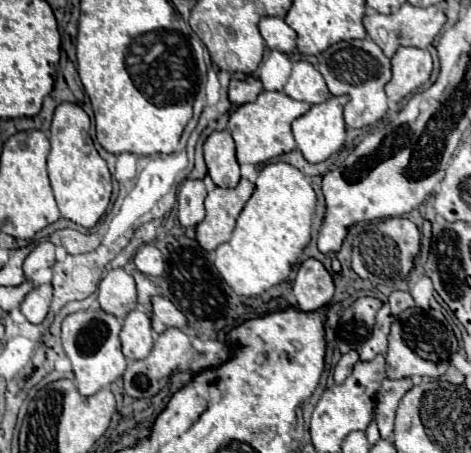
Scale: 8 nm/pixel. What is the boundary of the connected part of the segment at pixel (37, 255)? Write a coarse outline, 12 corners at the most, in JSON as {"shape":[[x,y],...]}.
{"shape":[[40,242],[24,260],[24,276],[54,264],[54,244]]}

